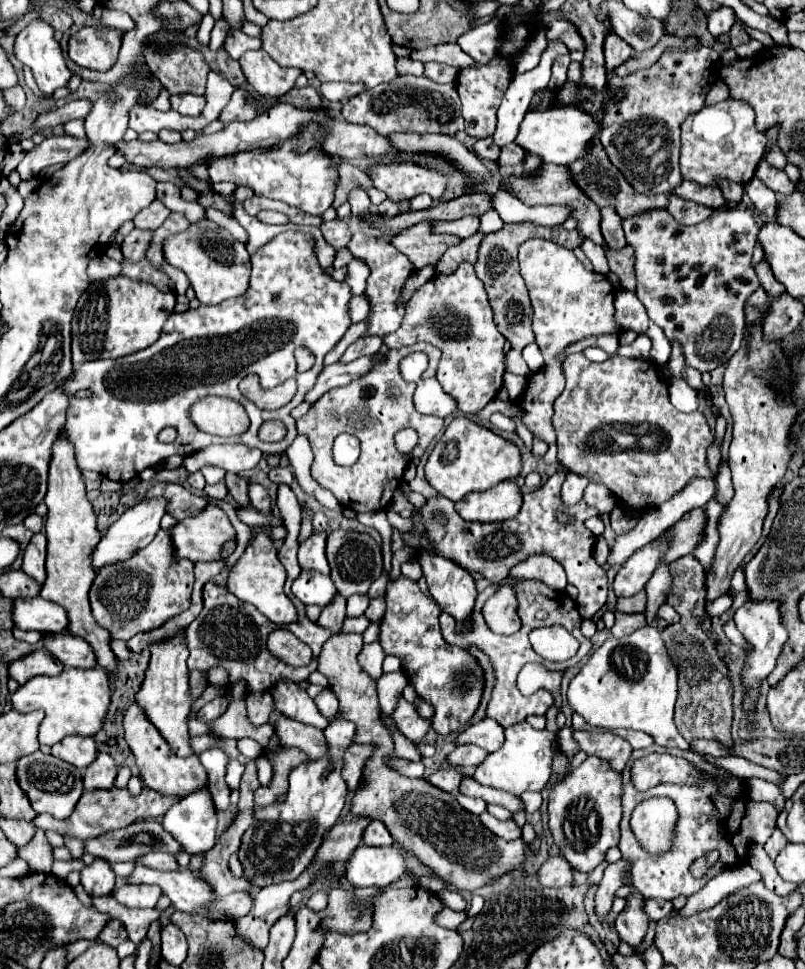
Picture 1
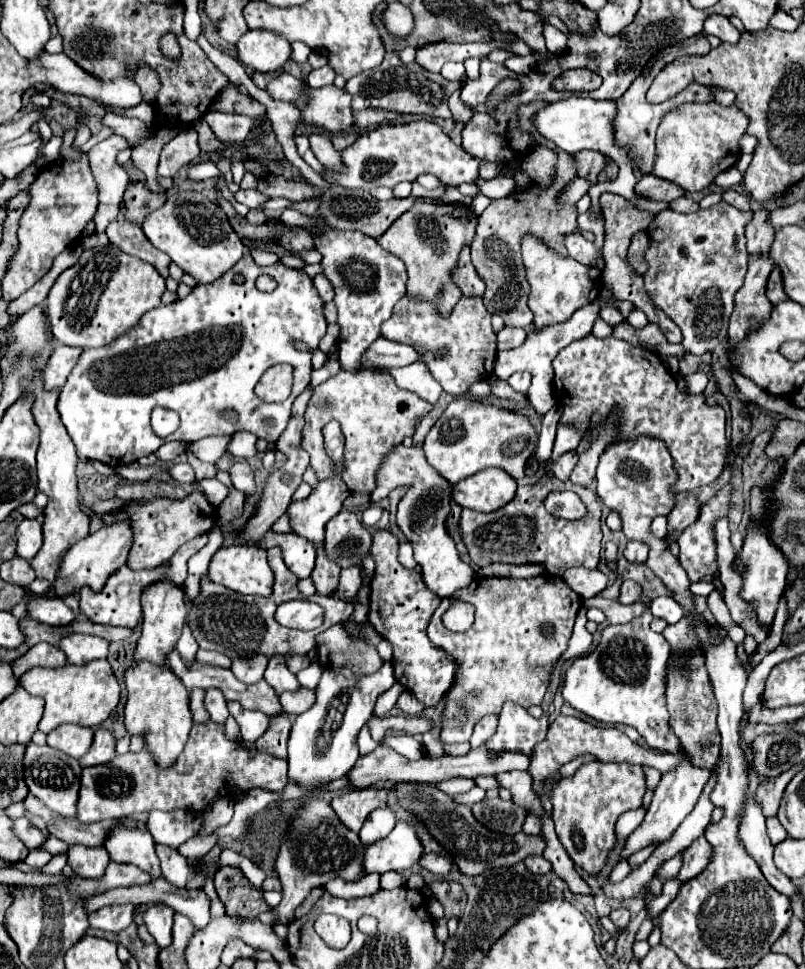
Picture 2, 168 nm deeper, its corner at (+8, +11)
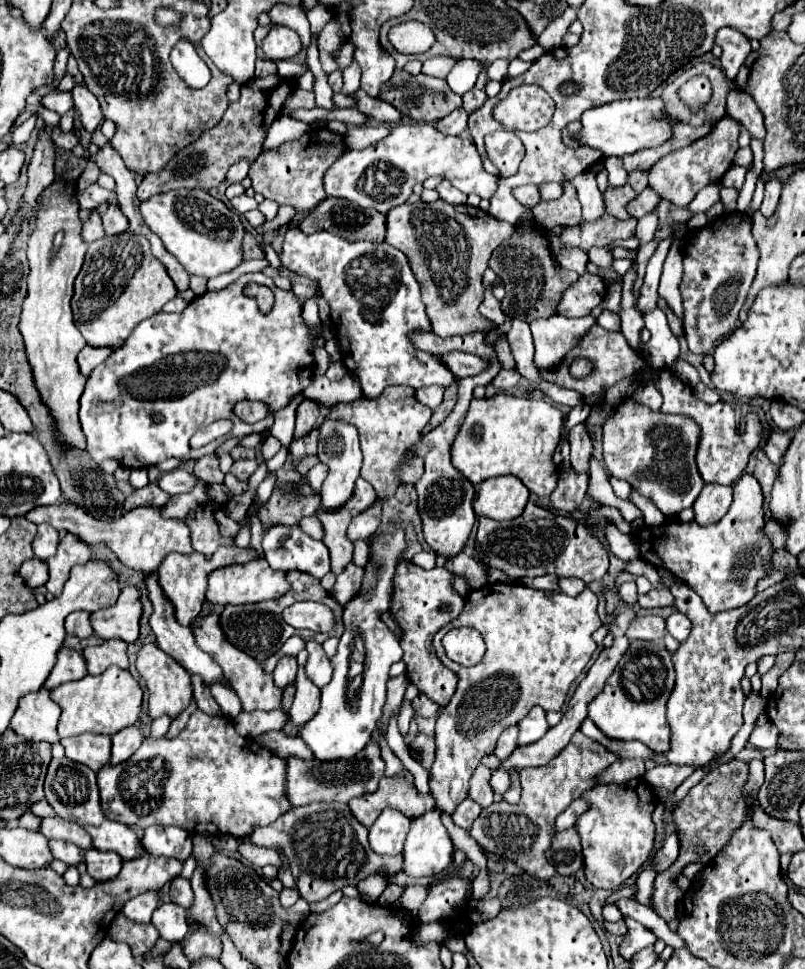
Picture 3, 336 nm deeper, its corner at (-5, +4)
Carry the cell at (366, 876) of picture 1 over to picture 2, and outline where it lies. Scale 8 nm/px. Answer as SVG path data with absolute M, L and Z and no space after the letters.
M398 822L396 828L382 840L366 846L362 866L364 872L384 874L388 870L406 870L422 856L422 844L412 826Z

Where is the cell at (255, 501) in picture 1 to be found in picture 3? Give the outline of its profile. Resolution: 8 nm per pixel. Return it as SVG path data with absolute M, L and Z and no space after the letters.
M239 459L239 461L233 463L231 473L233 473L237 479L247 481L247 479L255 473L255 469L257 469L257 461L255 461L255 459Z

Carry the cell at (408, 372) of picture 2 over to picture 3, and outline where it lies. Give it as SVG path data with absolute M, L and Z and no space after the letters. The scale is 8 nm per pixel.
M295 227L285 233L281 263L297 275L317 281L321 295L331 307L331 319L337 325L341 361L347 371L359 377L367 399L377 399L391 385L421 389L429 385L449 387L455 381L439 357L417 349L409 341L411 333L431 331L431 321L421 301L419 283L399 249L385 241L345 241L333 233L305 235Z

